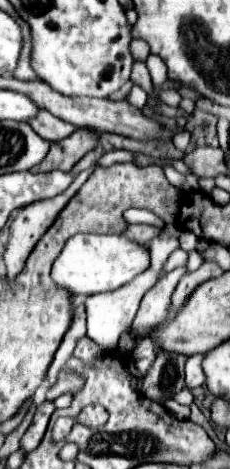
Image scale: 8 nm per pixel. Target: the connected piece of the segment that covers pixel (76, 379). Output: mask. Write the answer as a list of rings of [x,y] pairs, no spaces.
[[[64,369],[64,377],[58,377],[58,381],[48,389],[46,393],[46,399],[54,401],[56,397],[64,395],[64,393],[78,393],[78,389],[82,389],[82,375],[78,373],[72,373],[70,369]]]

